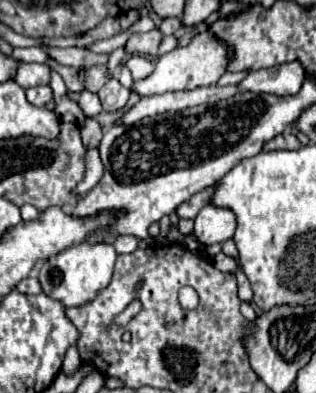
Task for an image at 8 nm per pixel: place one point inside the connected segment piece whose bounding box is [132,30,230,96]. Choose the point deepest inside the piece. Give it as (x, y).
(201, 63)

